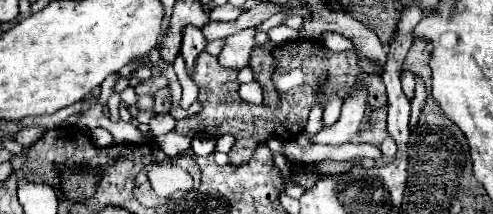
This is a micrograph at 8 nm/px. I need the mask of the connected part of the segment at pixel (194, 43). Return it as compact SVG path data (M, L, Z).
M186 26L184 28L184 42L182 42L180 54L182 54L184 62L186 62L186 72L190 76L194 72L194 62L196 62L198 54L204 52L206 44L208 44L208 40L204 38L204 34L202 34L200 28L196 28L196 26Z

